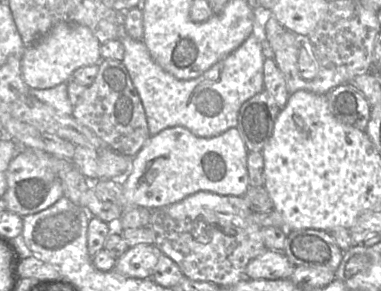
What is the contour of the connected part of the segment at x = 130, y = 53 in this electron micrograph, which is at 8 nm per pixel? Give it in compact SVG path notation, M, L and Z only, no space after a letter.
M121 25L118 40L124 46L122 63L127 68L143 104L148 129L155 135L165 128L183 126L198 137L214 137L236 127L242 104L264 90L261 42L252 34L232 53L200 76L180 80L165 71L151 57L142 41L133 39Z

